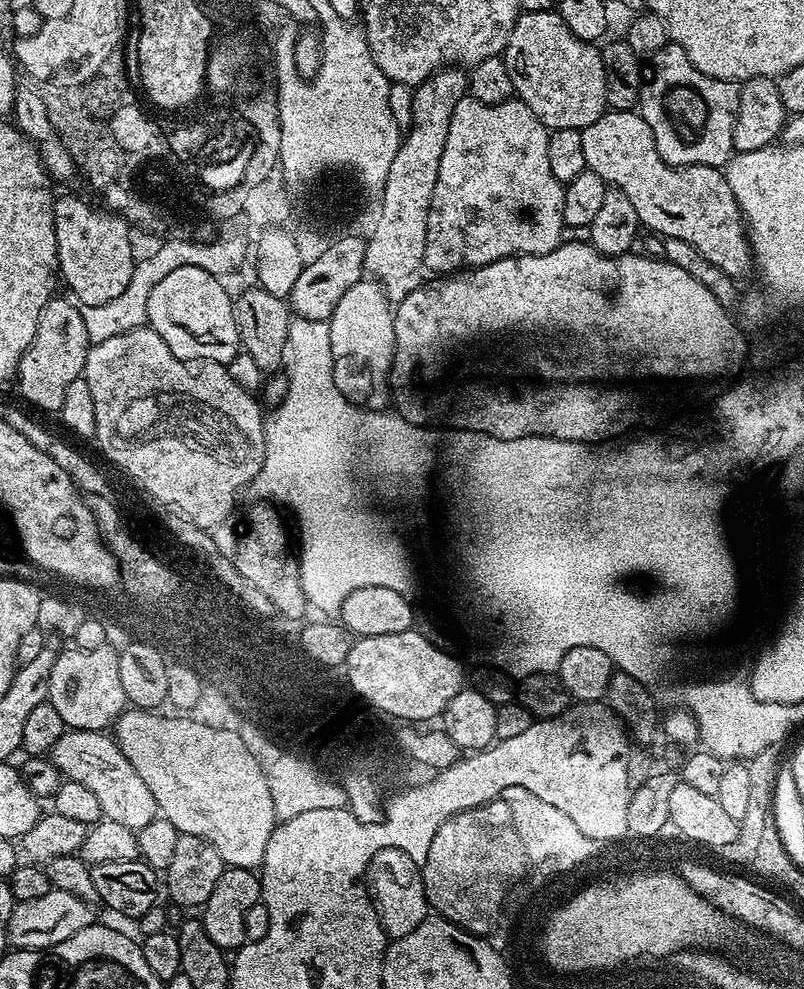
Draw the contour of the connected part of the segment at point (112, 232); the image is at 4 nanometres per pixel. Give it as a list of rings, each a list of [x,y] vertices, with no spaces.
[[[84,198],[70,202],[70,210],[74,212],[70,218],[76,220],[70,220],[70,226],[64,226],[64,236],[56,236],[58,272],[80,304],[100,306],[118,297],[130,284],[134,255],[132,240],[128,237],[130,225],[111,211],[95,212],[87,202]]]

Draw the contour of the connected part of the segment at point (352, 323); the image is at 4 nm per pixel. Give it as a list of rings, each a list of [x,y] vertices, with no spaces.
[[[363,278],[348,289],[328,319],[332,381],[348,401],[360,407],[383,409],[390,400],[393,362],[393,309],[381,284]]]

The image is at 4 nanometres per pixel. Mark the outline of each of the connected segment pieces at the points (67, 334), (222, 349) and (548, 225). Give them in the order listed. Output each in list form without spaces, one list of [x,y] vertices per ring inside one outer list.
[[[53,298],[46,302],[42,314],[38,314],[38,330],[22,354],[14,377],[15,383],[20,383],[21,394],[34,407],[52,414],[59,413],[62,398],[66,398],[66,386],[83,377],[90,347],[78,307],[71,299],[68,300]]]
[[[186,265],[167,274],[150,293],[147,323],[170,346],[170,350],[180,360],[203,362],[213,360],[215,364],[231,365],[241,351],[240,335],[234,322],[233,297],[223,288],[216,276],[198,266]]]
[[[465,98],[454,106],[438,174],[428,207],[428,229],[423,267],[434,274],[448,274],[460,267],[480,267],[508,255],[549,253],[561,243],[566,225],[562,218],[564,185],[558,182],[546,154],[549,129],[523,99],[483,104]]]

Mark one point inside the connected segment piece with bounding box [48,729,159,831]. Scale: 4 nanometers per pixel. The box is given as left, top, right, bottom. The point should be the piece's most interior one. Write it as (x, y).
(92, 759)

